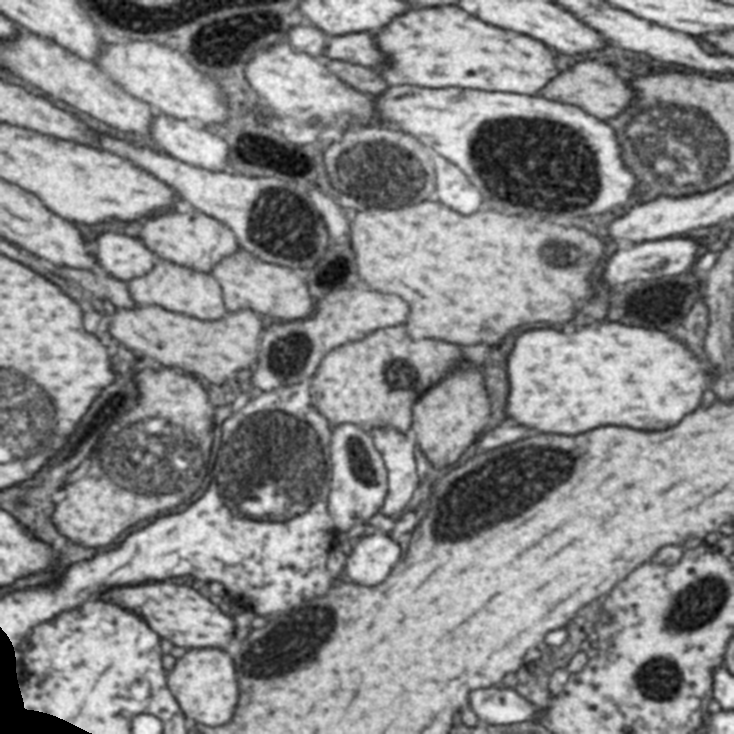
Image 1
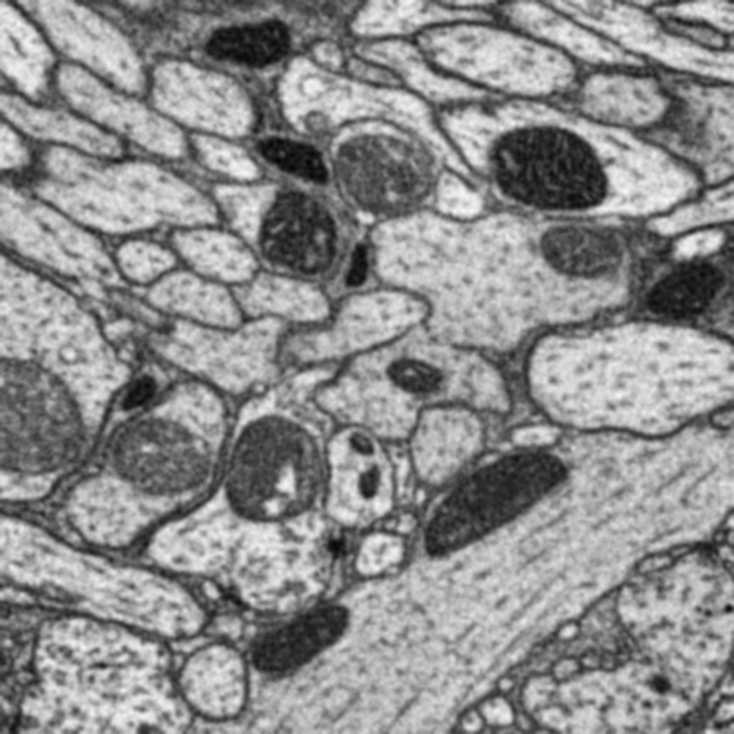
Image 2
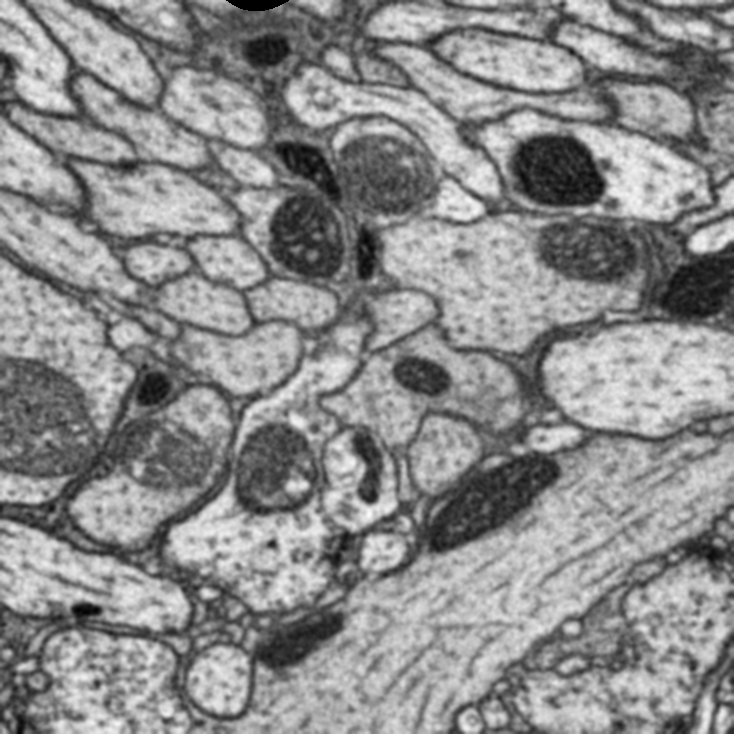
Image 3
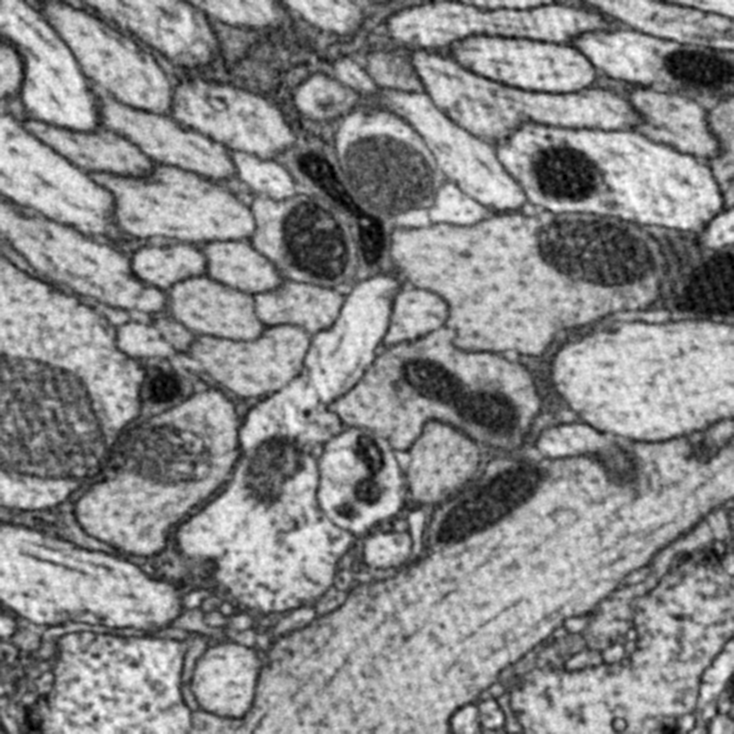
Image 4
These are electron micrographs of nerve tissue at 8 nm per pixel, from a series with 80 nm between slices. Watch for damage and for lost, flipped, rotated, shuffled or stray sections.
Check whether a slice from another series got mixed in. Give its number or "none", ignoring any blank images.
none

